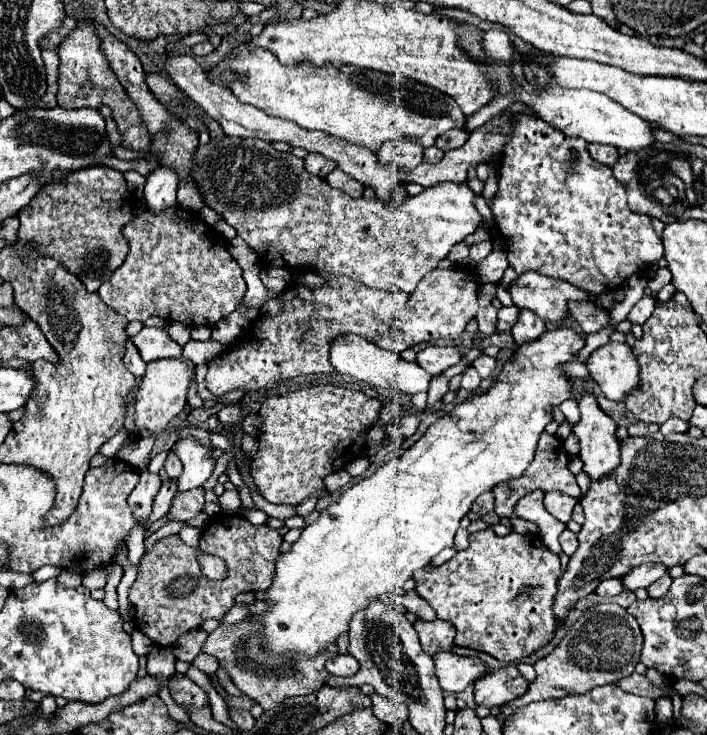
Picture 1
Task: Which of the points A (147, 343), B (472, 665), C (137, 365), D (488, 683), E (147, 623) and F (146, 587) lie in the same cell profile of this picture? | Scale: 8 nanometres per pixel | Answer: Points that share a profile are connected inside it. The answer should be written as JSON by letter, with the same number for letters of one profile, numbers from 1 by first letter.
{"A":1,"B":2,"C":3,"D":4,"E":5,"F":5}

